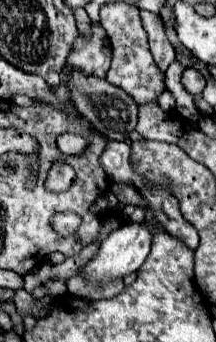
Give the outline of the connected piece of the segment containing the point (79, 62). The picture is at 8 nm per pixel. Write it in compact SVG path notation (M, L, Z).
M94 25L90 41L76 37L72 53L68 57L68 69L80 69L86 75L106 77L110 67L110 51L102 51L104 43L106 43L106 33L100 25Z

